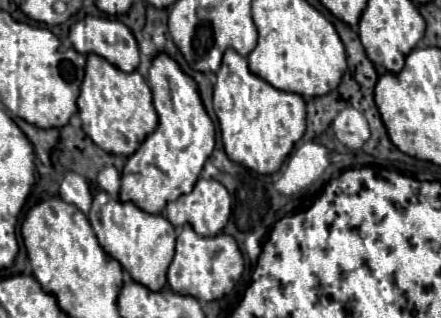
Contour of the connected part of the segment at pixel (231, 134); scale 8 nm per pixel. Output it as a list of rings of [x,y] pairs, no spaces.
[[[229,48],[223,56],[213,86],[213,110],[221,126],[227,156],[259,174],[273,174],[281,168],[295,142],[305,134],[305,100],[299,94],[283,92],[251,74],[247,58]]]

